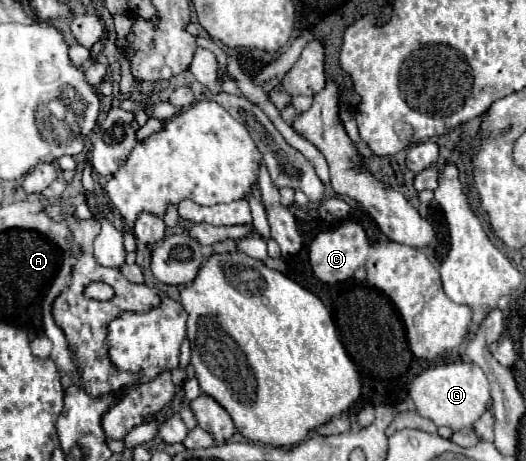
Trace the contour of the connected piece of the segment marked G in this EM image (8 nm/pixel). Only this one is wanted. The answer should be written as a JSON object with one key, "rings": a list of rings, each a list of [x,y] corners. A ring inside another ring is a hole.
{"rings":[[[447,363],[419,373],[409,385],[409,397],[421,417],[431,419],[435,425],[447,425],[461,431],[465,427],[473,427],[473,423],[483,415],[491,401],[491,389],[485,373],[475,363]]]}

